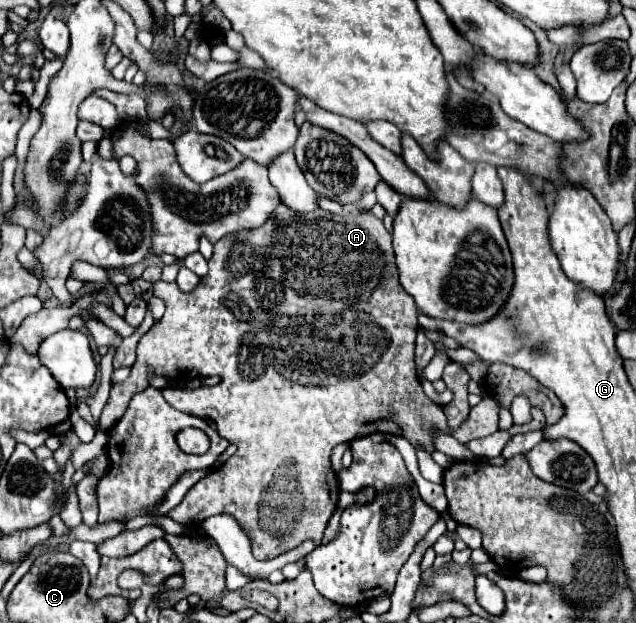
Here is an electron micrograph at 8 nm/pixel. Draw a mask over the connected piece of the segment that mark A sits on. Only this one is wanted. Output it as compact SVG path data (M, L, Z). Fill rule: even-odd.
M280 203L272 215L272 235L270 235L270 231L262 231L262 227L260 227L260 229L254 229L252 233L224 237L214 245L214 255L210 257L208 267L210 267L208 275L202 277L198 287L190 293L180 291L176 283L166 283L166 281L154 283L154 295L158 295L166 301L166 313L138 341L136 363L132 365L130 377L124 383L110 389L108 403L100 415L100 428L102 431L107 431L120 419L120 415L126 411L126 405L130 403L130 397L134 397L134 393L140 393L150 387L150 375L162 375L172 381L220 375L222 381L218 383L218 387L220 387L222 409L218 409L218 417L214 417L214 423L218 427L218 433L222 437L226 437L232 445L236 445L238 449L232 455L232 461L226 461L226 465L222 465L220 469L214 469L206 477L202 477L188 491L184 501L180 505L176 505L172 511L210 511L208 515L216 515L216 513L232 515L238 521L238 525L244 529L244 533L248 535L252 553L256 555L256 559L274 559L274 557L298 547L302 541L298 541L296 537L308 537L316 545L320 545L328 519L332 517L332 513L336 509L338 491L340 491L336 473L330 467L330 451L334 445L352 441L354 437L364 437L364 435L380 431L380 433L404 435L412 445L420 443L428 451L434 451L432 437L430 437L432 427L438 427L438 429L450 433L442 407L426 397L426 393L422 391L420 381L418 381L418 371L414 365L418 307L414 305L414 299L402 289L402 285L398 281L398 267L394 265L394 251L392 251L392 235L382 225L382 219L376 219L372 213L360 213L360 215L342 213L342 215L332 217L332 213L328 213L328 211L312 211L312 213L298 215L296 211L286 209L286 205Z

